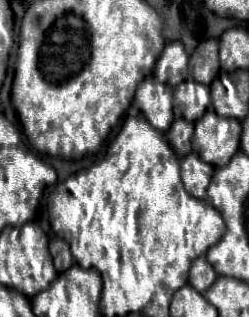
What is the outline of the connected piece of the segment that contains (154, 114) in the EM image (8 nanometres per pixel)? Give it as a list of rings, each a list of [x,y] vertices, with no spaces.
[[[147,78],[139,84],[133,104],[145,114],[149,124],[165,132],[173,122],[173,88],[161,84],[155,78]]]

